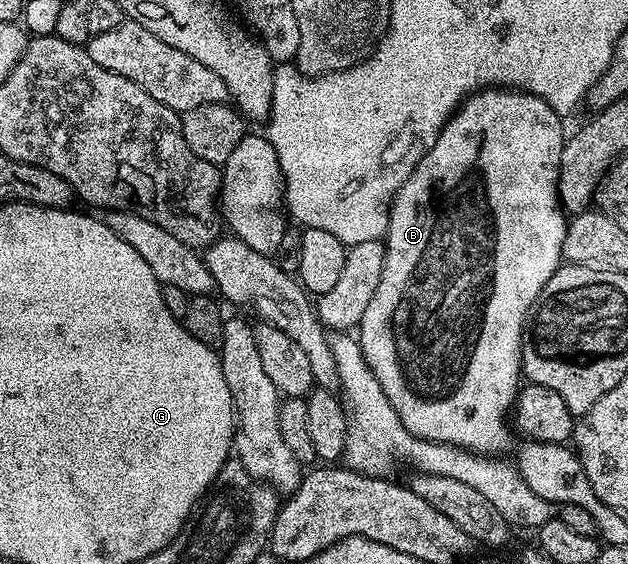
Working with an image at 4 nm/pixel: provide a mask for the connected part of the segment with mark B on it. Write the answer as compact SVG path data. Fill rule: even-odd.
M486 88L476 91L462 101L459 109L446 122L435 144L419 160L419 164L407 176L389 207L389 233L385 235L385 263L383 276L379 276L379 288L363 312L359 327L359 341L363 356L376 374L381 387L387 392L391 406L399 412L409 432L432 442L446 442L462 446L464 450L478 453L497 452L505 438L505 424L501 417L505 409L514 405L519 393L521 369L521 333L525 331L525 320L536 302L539 292L551 280L551 276L562 265L561 245L565 239L566 215L558 203L557 173L560 153L563 152L567 131L561 127L562 115L556 114L539 96L512 88Z

